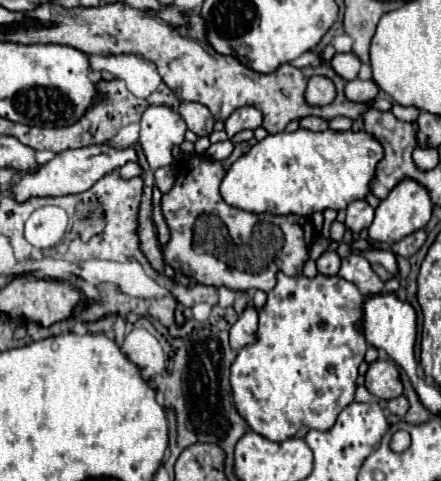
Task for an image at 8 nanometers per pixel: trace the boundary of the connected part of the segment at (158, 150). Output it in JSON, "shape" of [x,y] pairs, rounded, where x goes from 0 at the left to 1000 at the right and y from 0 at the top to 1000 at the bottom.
{"shape":[[[340,220],[317,249],[317,304],[345,353],[395,337],[390,308],[417,295],[422,258],[376,220]]]}

